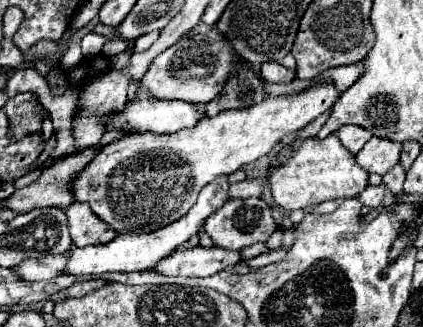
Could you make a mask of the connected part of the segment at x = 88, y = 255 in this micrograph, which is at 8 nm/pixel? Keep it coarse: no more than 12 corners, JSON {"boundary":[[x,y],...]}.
{"boundary":[[226,177],[152,233],[74,247],[66,275],[144,271],[200,231],[228,197]]}

